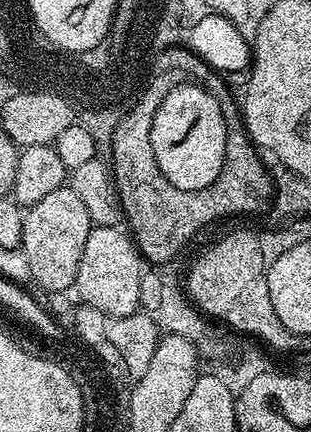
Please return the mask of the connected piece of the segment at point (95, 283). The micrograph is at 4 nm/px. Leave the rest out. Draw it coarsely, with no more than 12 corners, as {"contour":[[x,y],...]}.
{"contour":[[91,228],[74,280],[85,304],[139,312],[131,234]]}

